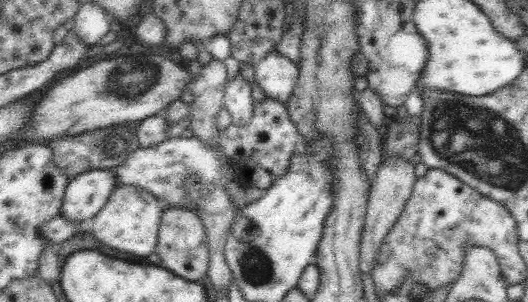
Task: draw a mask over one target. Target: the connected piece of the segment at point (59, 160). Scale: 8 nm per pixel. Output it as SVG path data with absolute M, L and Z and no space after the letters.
M128 123L119 126L108 126L99 130L84 131L79 136L64 136L54 138L46 143L52 149L53 160L68 178L73 179L81 171L115 169L140 149L140 142L136 130L132 130Z

